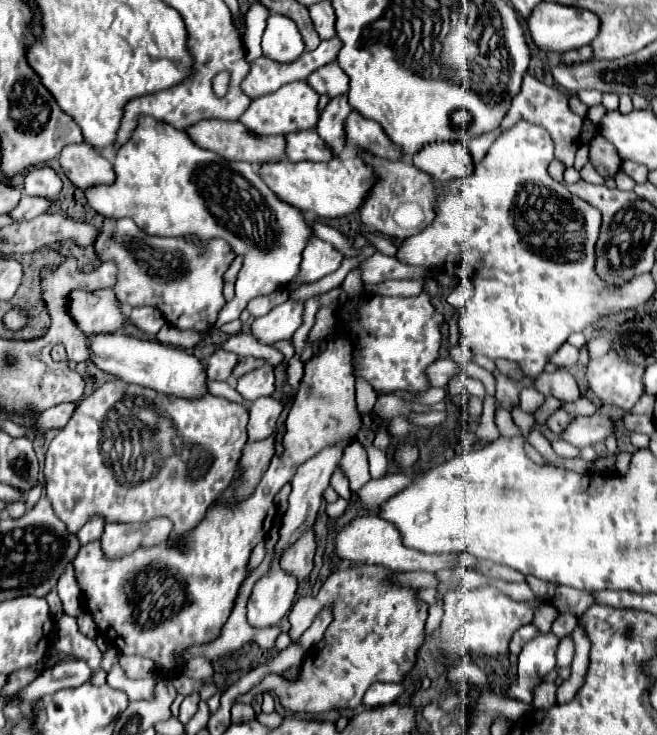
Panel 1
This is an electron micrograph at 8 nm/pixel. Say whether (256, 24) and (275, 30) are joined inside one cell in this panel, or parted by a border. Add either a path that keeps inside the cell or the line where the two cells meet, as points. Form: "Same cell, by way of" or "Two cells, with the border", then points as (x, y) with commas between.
Two cells, with the border (264, 57), (262, 49), (262, 39), (263, 32), (265, 32), (265, 26), (267, 26), (267, 18), (269, 18), (270, 13)

